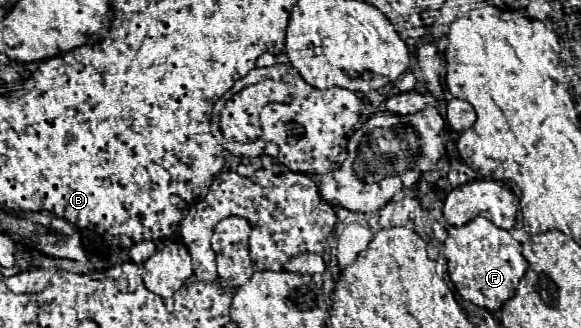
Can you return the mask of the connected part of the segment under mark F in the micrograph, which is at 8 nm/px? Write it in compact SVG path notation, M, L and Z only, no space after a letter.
M475 216L473 220L469 220L469 224L449 227L442 253L447 261L449 278L461 298L489 310L499 308L515 294L519 278L529 268L521 244L507 230L497 228L485 216Z

